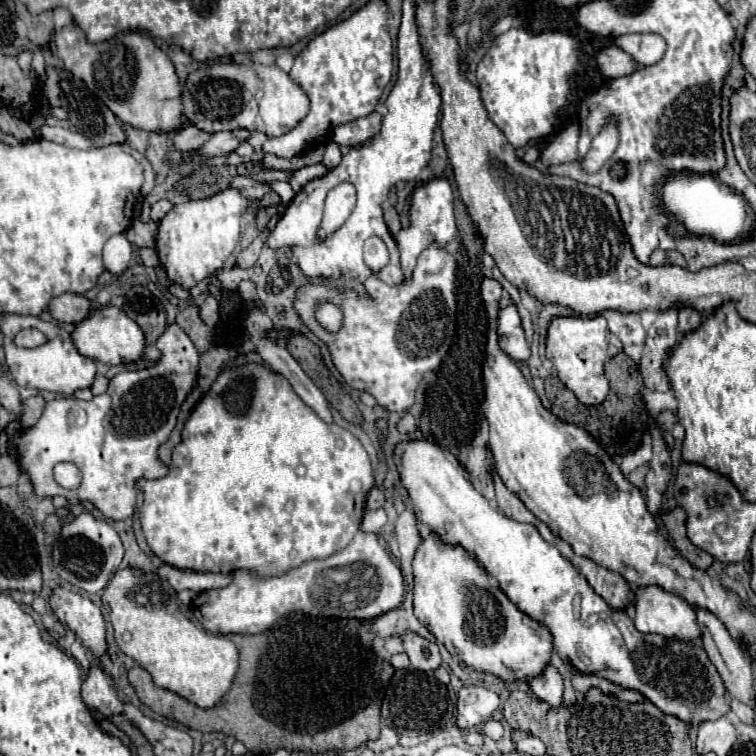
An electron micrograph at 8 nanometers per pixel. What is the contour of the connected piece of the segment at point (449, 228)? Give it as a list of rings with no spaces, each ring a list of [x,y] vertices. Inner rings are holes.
[[[435,178],[425,184],[421,184],[413,192],[413,204],[411,204],[411,226],[403,228],[395,240],[401,252],[401,264],[403,264],[403,274],[411,276],[415,268],[417,256],[429,246],[429,244],[447,244],[455,238],[457,228],[455,228],[455,216],[453,216],[453,192],[451,186],[445,178]]]

